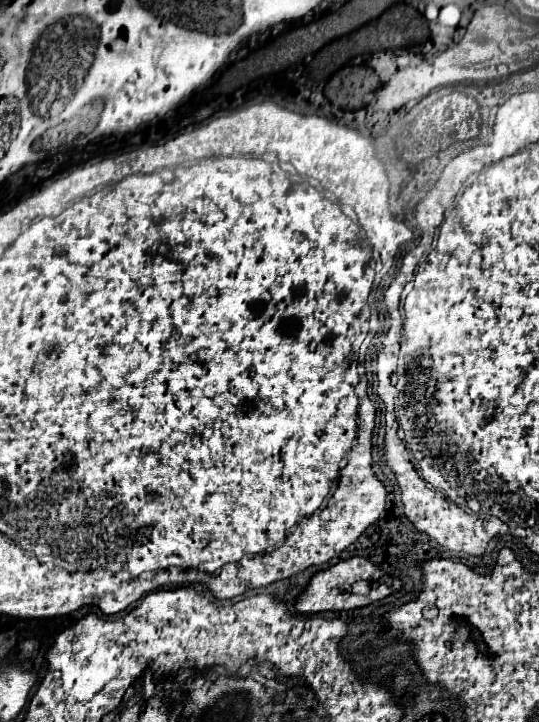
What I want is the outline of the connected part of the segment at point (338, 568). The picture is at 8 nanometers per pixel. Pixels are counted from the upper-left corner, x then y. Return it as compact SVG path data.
M352 557L348 561L340 561L338 565L334 565L330 569L324 569L324 571L318 571L316 575L312 575L312 579L306 585L306 589L296 597L294 609L296 609L296 613L318 613L318 611L342 611L342 609L364 607L364 605L368 605L372 601L384 599L386 595L392 593L392 589L388 585L384 585L384 583L376 583L374 589L368 595L356 595L352 591L352 585L356 581L362 581L362 579L378 581L382 575L384 573L374 563L370 563L364 557Z

